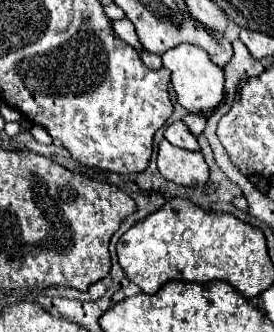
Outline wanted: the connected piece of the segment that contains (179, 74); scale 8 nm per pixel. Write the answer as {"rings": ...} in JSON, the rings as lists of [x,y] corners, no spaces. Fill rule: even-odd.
{"rings":[[[180,44],[162,54],[164,68],[172,72],[172,86],[178,94],[178,102],[190,112],[210,112],[224,96],[224,72],[220,66],[210,62],[208,54],[194,44]]]}

